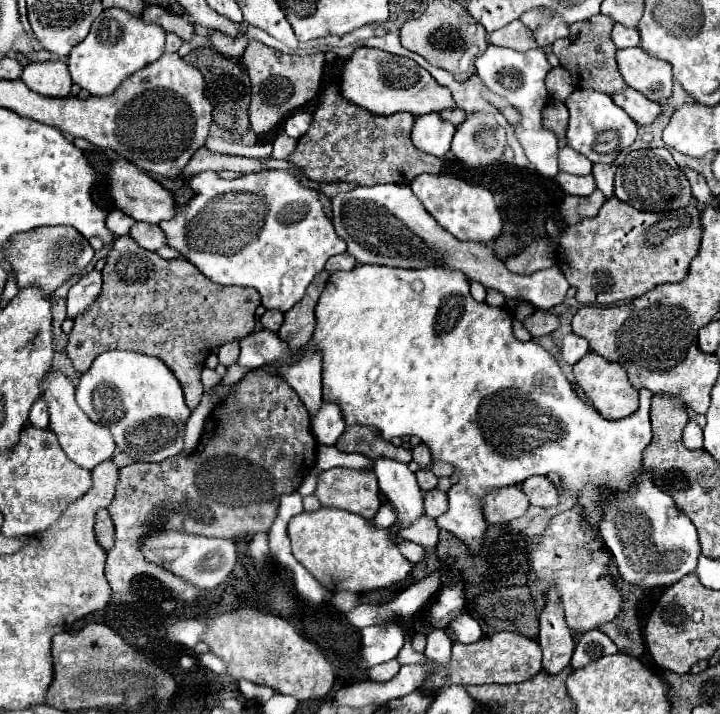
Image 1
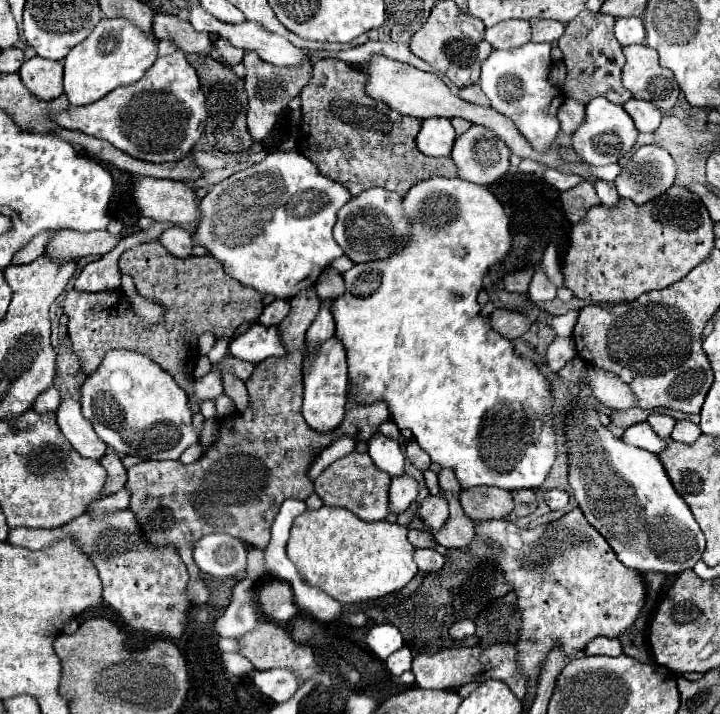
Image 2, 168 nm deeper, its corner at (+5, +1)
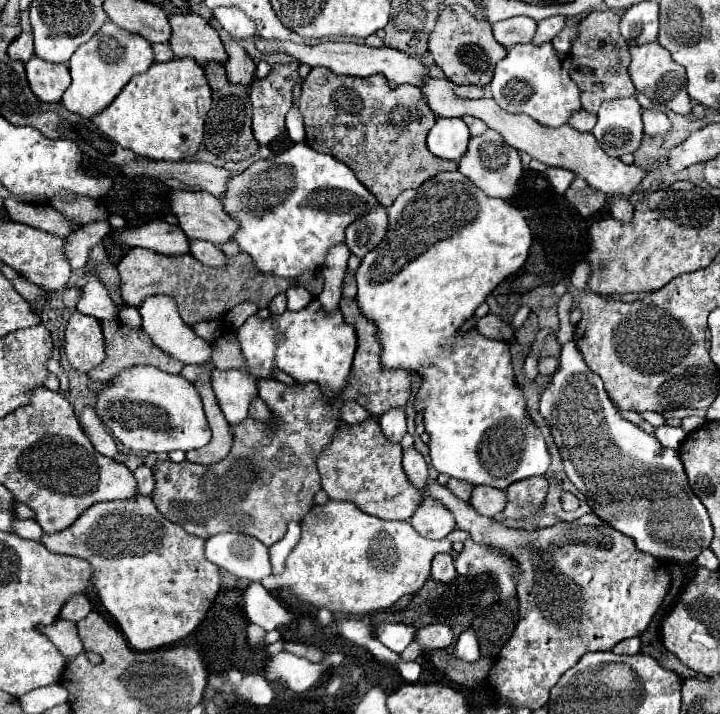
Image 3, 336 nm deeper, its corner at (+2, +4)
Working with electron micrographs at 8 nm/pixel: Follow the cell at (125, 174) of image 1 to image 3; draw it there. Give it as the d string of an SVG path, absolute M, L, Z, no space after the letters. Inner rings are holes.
M171 190L169 206L189 238L223 244L237 230L237 222L223 212L221 200L205 190Z

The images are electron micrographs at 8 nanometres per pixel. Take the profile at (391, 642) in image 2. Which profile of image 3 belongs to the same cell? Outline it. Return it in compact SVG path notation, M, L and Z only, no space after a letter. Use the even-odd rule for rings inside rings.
M383 622L375 628L375 638L397 654L401 654L405 646L413 640L413 634L415 630L411 626L395 624L395 622Z

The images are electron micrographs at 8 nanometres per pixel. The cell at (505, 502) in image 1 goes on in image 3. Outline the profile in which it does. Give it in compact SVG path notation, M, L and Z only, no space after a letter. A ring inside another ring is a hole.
M475 486L473 488L473 494L471 494L471 500L469 504L483 516L499 516L507 504L507 496L505 496L505 490L499 490L499 488L493 488L493 486Z

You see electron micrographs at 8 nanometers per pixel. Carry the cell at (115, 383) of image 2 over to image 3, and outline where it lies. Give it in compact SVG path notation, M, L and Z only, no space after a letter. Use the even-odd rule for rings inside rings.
M131 366L121 370L117 378L97 392L95 412L117 442L133 452L189 452L211 440L211 430L197 388L183 376L167 374L153 366Z

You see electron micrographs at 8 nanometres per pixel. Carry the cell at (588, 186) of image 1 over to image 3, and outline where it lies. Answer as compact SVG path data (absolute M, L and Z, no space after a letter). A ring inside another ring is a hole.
M547 168L547 176L559 194L563 194L575 180L575 172L565 170L565 168Z

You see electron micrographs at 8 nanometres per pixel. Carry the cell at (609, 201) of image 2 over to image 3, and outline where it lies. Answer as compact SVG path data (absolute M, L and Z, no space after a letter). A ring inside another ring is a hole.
M615 194L609 198L609 206L611 206L611 216L621 220L621 222L629 222L633 216L633 204L629 202L629 198Z

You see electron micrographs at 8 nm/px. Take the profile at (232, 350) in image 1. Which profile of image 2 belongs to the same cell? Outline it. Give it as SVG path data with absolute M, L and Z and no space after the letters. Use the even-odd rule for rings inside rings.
M224 369L222 371L222 379L224 379L224 393L236 403L238 411L244 411L248 407L248 391L244 381L240 381L232 371Z

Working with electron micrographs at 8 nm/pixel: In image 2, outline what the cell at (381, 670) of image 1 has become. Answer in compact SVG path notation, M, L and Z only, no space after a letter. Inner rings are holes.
M402 647L400 651L392 653L388 659L386 659L386 667L392 675L402 675L404 671L408 671L412 665L412 651L408 647Z

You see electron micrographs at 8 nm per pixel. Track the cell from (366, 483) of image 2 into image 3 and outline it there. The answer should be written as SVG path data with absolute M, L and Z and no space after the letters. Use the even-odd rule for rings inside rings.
M377 418L349 426L349 430L339 430L317 460L323 490L331 500L349 500L365 514L383 520L409 520L421 504L423 494L409 486L401 470L401 454L401 446L391 446L381 434Z

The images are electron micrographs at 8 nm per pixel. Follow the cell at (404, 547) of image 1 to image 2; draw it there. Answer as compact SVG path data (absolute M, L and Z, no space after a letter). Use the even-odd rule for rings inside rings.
M416 549L414 559L422 573L438 573L444 567L444 555L436 549Z

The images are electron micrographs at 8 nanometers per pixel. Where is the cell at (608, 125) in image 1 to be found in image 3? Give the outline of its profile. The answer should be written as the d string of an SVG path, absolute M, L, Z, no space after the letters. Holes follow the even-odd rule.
M635 96L605 100L597 112L597 126L591 130L605 154L633 154L643 138L641 106Z

